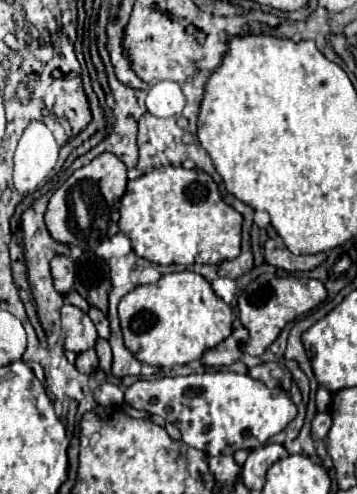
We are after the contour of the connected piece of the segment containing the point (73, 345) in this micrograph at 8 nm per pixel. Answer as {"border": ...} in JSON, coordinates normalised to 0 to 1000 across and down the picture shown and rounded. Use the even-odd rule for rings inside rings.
{"border":[[[185,613],[174,621],[174,666],[185,678],[185,694],[179,702],[190,711],[207,715],[230,715],[246,711],[269,698],[269,662],[252,650],[252,642],[241,634],[230,634],[218,621]]]}

